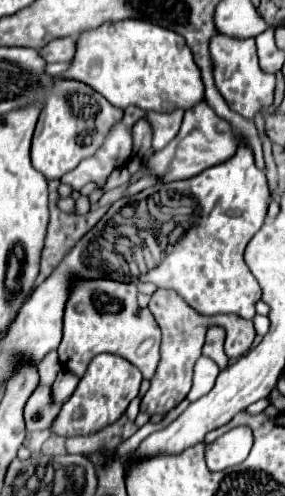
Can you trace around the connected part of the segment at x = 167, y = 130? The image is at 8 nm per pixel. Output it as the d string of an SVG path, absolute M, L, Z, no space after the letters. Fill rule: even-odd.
M174 110L174 112L148 112L146 118L154 128L154 140L152 140L152 148L154 150L162 150L180 130L182 124L182 116L184 110Z

